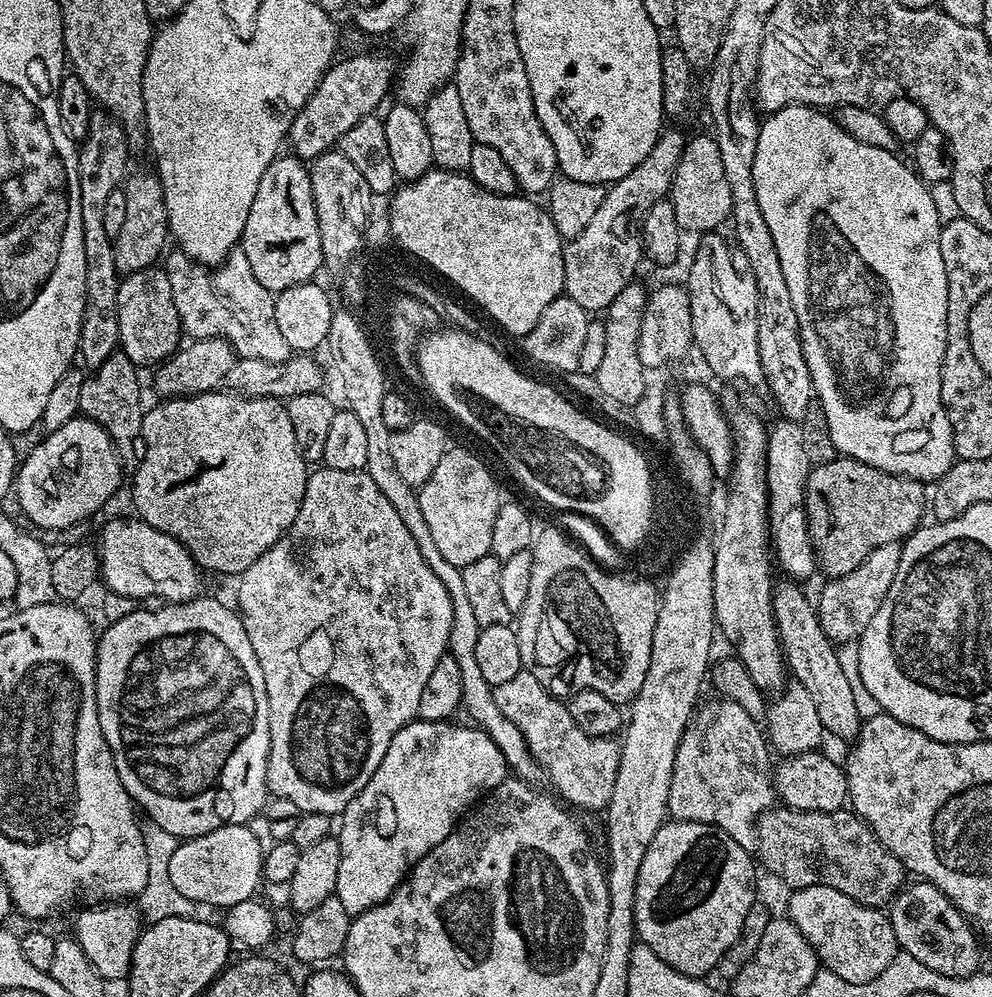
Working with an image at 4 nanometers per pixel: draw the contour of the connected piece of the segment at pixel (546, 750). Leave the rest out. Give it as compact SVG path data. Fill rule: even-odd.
M521 670L518 674L514 674L514 678L510 678L510 682L495 685L494 691L498 710L502 710L502 714L506 714L510 722L514 722L514 726L518 726L518 730L522 732L522 738L526 738L526 746L530 754L540 763L543 775L552 779L559 799L569 805L572 803L578 808L607 809L610 794L614 794L614 778L618 778L620 744L610 736L591 736L583 732L578 722L570 718L567 703L547 692L542 682L534 678L534 674Z

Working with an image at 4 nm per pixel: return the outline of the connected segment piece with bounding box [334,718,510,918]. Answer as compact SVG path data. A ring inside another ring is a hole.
M417 718L413 720L411 724L406 725L402 730L398 730L394 734L394 738L386 750L386 758L382 758L378 770L374 770L374 778L370 778L370 782L366 782L366 786L362 786L360 793L344 807L344 811L338 820L338 839L340 842L341 861L338 862L338 882L336 883L334 895L340 899L342 906L346 906L346 910L353 918L359 916L361 912L378 906L383 900L388 900L394 889L404 881L404 877L408 875L412 865L417 864L417 862L434 846L438 846L438 842L442 842L442 838L446 838L450 835L452 829L456 827L461 817L463 817L481 797L491 792L493 788L498 787L503 780L509 779L510 773L506 758L502 754L502 750L498 750L498 746L494 746L494 742L491 738L478 727L467 726L468 728L463 728L462 725L456 723L457 722L445 722L442 720L421 720Z

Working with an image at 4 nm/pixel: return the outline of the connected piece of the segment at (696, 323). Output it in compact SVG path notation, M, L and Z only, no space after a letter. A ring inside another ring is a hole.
M715 231L699 237L700 245L688 272L692 343L718 379L763 389L764 371L758 354L758 286L746 254L734 251L720 235Z

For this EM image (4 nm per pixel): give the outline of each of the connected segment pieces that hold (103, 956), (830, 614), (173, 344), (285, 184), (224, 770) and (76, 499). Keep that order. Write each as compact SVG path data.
M105 902L79 909L76 916L74 938L82 948L82 954L90 960L90 966L100 975L101 980L123 981L132 967L132 951L142 931L142 913L132 902Z
M887 542L884 546L878 546L860 566L850 570L850 574L827 581L828 585L820 592L818 611L822 630L833 642L842 645L859 641L874 614L878 614L878 606L882 606L886 598L890 582L894 582L894 574L898 574L898 562L902 562L901 545Z
M153 266L137 272L129 272L121 279L118 290L118 334L120 335L119 351L130 358L137 366L143 364L159 365L168 359L182 344L182 329L178 310L174 310L174 298L170 294L170 278L166 278L163 267Z
M292 154L281 155L262 174L254 206L246 214L242 247L254 278L273 294L290 286L307 284L325 263L322 238L318 230L318 214L314 206L314 190L310 182L310 168L305 161Z
M207 594L194 600L184 600L180 604L165 603L156 607L160 608L152 608L149 612L135 612L135 610L125 612L124 616L113 619L108 624L109 628L99 633L96 641L98 722L110 746L118 778L122 778L122 786L127 790L128 797L139 805L142 812L144 807L144 812L148 815L145 817L151 823L162 826L162 830L170 830L170 834L174 834L177 838L201 836L227 824L248 824L255 816L257 819L263 813L270 796L266 782L266 766L270 754L270 718L262 666L258 666L254 646L250 646L250 638L246 634L246 626L240 620L239 611L231 607L228 609L220 600L211 600Z
M75 418L66 422L65 425L58 426L58 430L47 433L43 437L45 440L29 454L28 457L21 459L18 464L18 471L16 474L16 479L14 481L14 500L20 503L20 508L33 520L36 524L44 524L45 529L58 529L66 528L72 523L78 523L82 520L88 520L92 518L92 515L115 494L120 488L120 460L121 457L118 455L118 449L115 444L113 444L112 439L106 434L106 430L102 426L98 426L95 420L90 420L87 418Z

